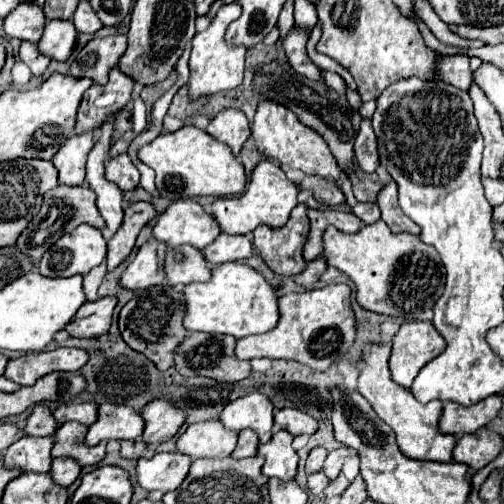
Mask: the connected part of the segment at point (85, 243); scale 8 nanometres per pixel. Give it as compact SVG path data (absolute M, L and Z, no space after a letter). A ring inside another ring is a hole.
M81 224L73 232L61 236L41 258L39 274L49 278L67 278L87 274L107 256L107 246L101 230Z

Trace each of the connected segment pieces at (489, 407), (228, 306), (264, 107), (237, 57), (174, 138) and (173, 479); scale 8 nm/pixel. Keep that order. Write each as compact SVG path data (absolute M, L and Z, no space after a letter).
M489 396L481 404L461 408L461 404L443 404L443 414L439 420L441 434L453 434L461 438L463 434L473 434L491 422L501 408L501 396Z
M221 264L211 272L209 282L195 282L183 288L185 296L185 328L191 332L231 334L235 338L269 332L279 322L275 290L265 278L247 264Z
M269 100L259 102L255 122L251 128L251 138L255 140L255 146L263 156L277 160L279 164L291 164L293 168L297 168L305 174L315 174L321 178L331 176L331 180L339 180L339 176L341 176L341 170L339 170L329 146L325 144L325 140L321 140L321 136L315 130L303 126L289 108L281 108L275 102L269 102Z
M237 2L225 4L217 10L217 14L211 20L209 28L203 30L203 32L197 32L193 36L191 56L189 56L191 76L189 76L189 82L187 82L191 100L197 100L199 96L211 96L211 94L217 94L217 92L223 92L223 90L231 90L231 88L241 84L241 80L243 80L243 62L245 62L245 52L247 50L225 44L225 40L223 40L227 26L233 20L237 20L239 14L241 14L241 6Z
M183 126L177 132L161 134L153 142L137 150L137 158L155 170L155 184L163 198L195 198L195 196L235 196L241 194L247 178L241 162L231 154L229 146L211 138L197 126Z
M179 452L171 454L155 454L153 458L141 458L137 464L137 480L139 484L153 492L163 490L171 492L185 480L185 474L189 474L191 458Z

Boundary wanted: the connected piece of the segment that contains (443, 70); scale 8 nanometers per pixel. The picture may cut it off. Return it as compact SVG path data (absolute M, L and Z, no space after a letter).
M441 56L439 62L439 78L449 84L459 84L461 90L469 90L473 84L469 72L469 58L465 56Z

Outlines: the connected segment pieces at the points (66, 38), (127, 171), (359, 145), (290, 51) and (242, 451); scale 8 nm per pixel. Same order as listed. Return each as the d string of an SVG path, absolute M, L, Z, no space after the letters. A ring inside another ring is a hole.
M49 20L43 32L43 38L39 40L39 50L53 60L67 60L75 48L77 30L71 20Z
M119 154L117 158L111 158L105 166L105 178L113 184L117 184L123 192L135 190L139 186L139 170L131 162L127 154Z
M371 120L361 122L361 130L355 138L355 160L357 160L359 168L367 174L375 172L375 168L379 166L377 140L375 140L375 134L371 128Z
M293 26L291 32L283 38L283 50L287 56L287 62L291 64L291 68L303 76L309 76L311 80L321 80L319 68L307 58L305 54L305 44L309 40L309 32L303 28Z
M241 430L239 432L239 442L237 448L233 450L233 458L249 458L257 454L257 446L259 446L259 436L253 430Z

